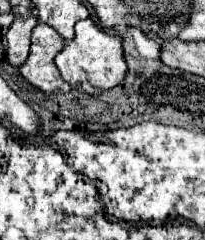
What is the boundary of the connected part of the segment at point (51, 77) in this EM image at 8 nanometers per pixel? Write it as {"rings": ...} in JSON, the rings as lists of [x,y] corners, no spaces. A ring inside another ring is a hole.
{"rings":[[[37,24],[31,34],[29,60],[19,68],[21,76],[45,94],[63,94],[71,86],[61,78],[53,58],[63,50],[63,38],[47,24]]]}

